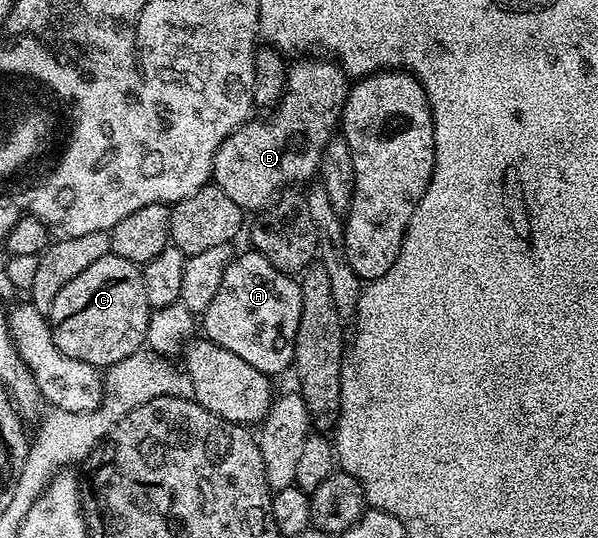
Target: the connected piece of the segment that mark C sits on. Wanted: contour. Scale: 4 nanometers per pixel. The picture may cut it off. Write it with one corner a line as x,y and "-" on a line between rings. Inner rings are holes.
111,254
100,258
100,262
92,262
88,270
76,274
76,278
56,294
48,319
56,346
60,346
68,358
105,370
143,351
151,311
148,294
144,294
141,267

